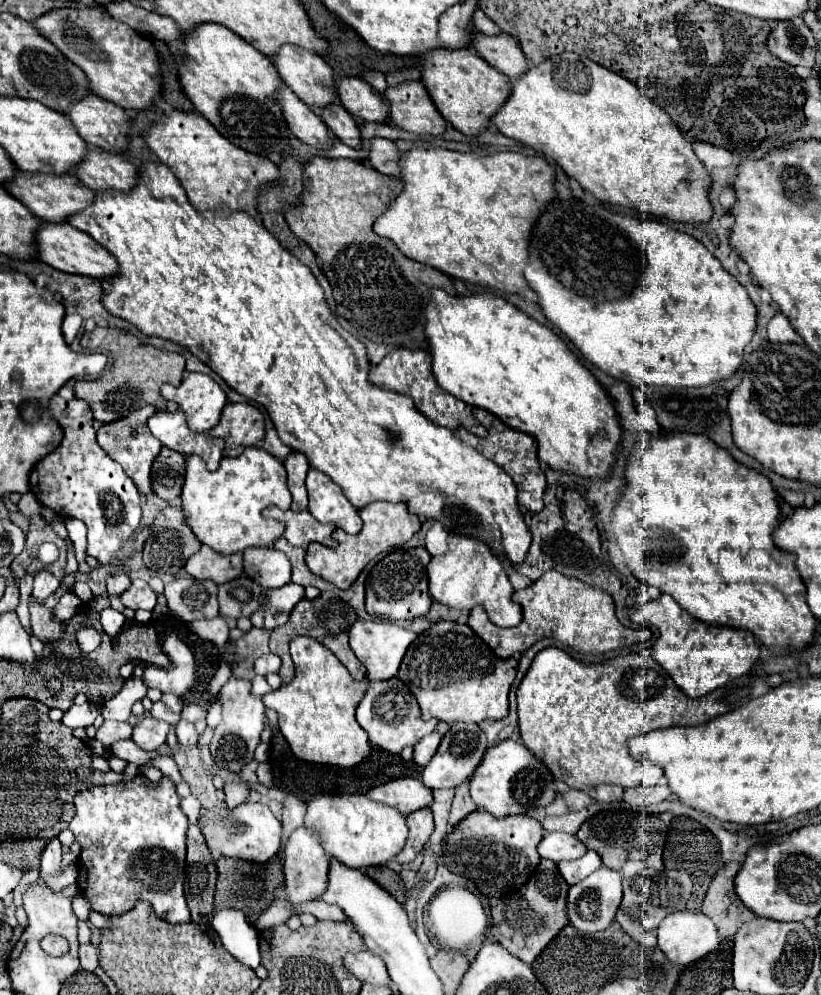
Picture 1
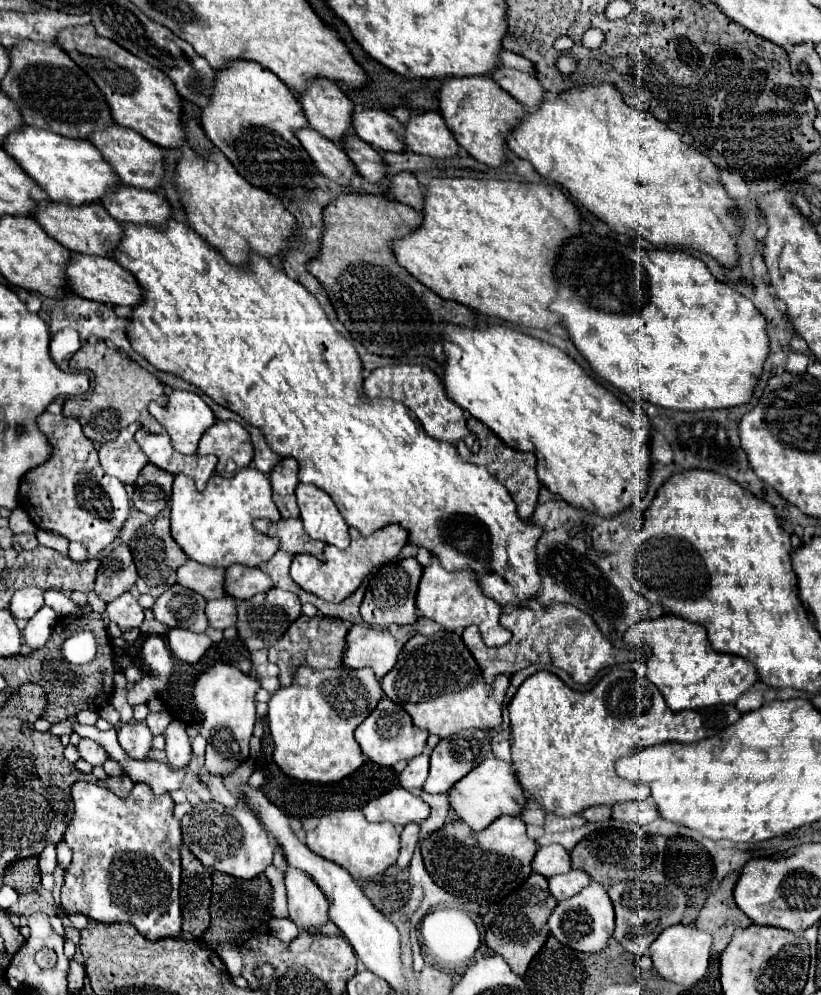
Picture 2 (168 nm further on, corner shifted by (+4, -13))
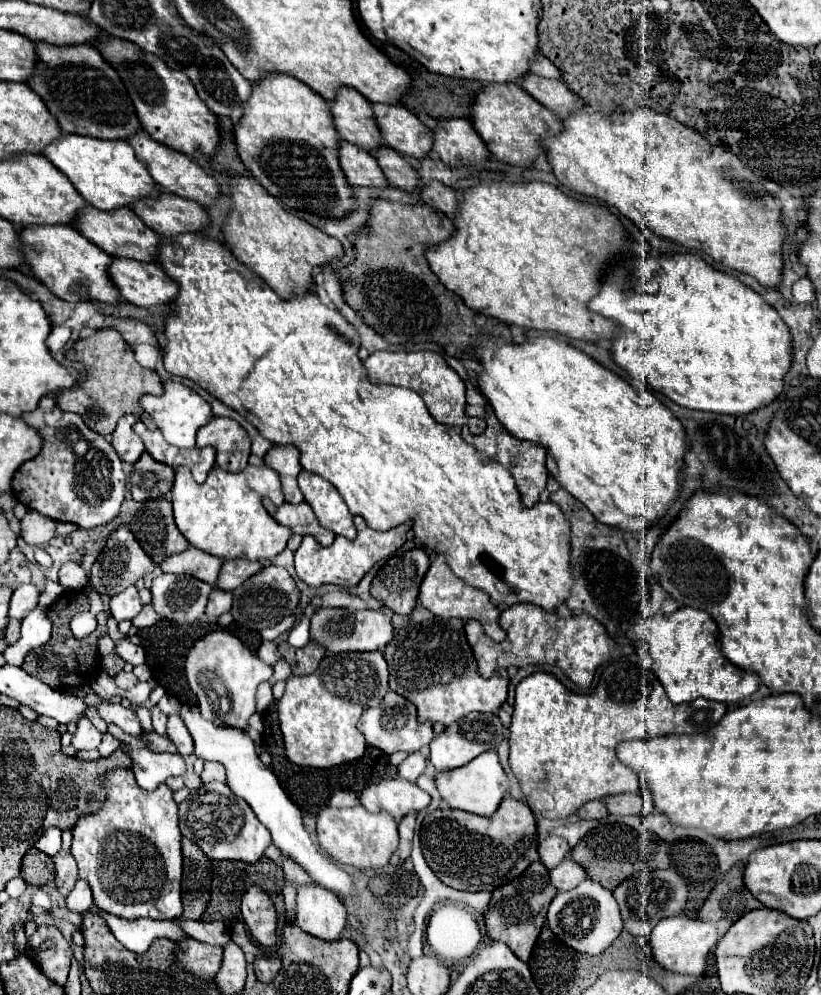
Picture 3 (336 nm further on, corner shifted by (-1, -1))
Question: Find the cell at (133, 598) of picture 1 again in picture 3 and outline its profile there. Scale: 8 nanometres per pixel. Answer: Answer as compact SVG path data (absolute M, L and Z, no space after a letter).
M129 586L121 594L113 596L111 604L109 604L109 610L111 610L111 614L117 622L133 620L143 610L143 604L139 600L139 590L135 586Z

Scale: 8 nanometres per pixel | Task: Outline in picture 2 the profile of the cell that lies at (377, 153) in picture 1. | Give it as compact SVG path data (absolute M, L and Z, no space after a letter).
M400 172L400 174L392 176L392 188L390 188L390 192L402 204L412 206L418 212L422 212L422 208L424 208L424 194L422 194L422 186L418 184L414 174Z

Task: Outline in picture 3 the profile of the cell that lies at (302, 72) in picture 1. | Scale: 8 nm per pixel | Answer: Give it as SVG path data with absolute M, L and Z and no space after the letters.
M337 88L337 96L333 102L329 102L329 110L341 140L357 144L367 152L383 144L371 102L355 88Z

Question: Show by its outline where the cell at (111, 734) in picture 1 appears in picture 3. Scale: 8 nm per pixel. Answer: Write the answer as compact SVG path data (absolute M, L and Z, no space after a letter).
M81 718L81 722L77 722L77 732L73 734L71 744L75 746L75 750L93 750L99 748L103 734L87 720Z

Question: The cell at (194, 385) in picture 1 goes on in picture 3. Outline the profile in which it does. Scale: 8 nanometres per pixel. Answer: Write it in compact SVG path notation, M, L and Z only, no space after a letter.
M169 380L165 382L165 392L161 396L153 396L153 394L145 394L141 398L141 406L145 412L151 414L151 418L155 420L157 428L163 432L165 440L177 448L193 448L195 446L195 436L197 430L201 426L205 426L213 414L211 414L211 406L189 386L177 382L177 380Z

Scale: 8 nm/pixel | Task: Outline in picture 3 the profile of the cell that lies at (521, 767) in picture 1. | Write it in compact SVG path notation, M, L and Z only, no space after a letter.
M489 750L489 752L483 752L481 756L477 756L475 760L471 760L469 764L461 766L461 768L441 772L437 776L437 788L443 796L443 800L447 800L451 804L451 808L467 810L467 812L477 814L477 816L493 816L493 812L499 808L501 800L509 792L509 780L507 780L507 776L499 764L497 752Z

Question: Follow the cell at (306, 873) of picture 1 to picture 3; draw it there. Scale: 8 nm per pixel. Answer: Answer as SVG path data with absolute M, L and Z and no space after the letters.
M303 884L297 890L295 904L297 920L305 932L323 938L323 940L339 940L343 936L343 928L347 924L347 910L341 900L319 884Z

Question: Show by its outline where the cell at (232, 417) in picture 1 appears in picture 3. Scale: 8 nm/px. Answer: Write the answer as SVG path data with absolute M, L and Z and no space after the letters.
M213 418L201 432L197 432L197 448L213 446L217 450L217 464L224 470L239 472L248 465L251 440L245 428L233 418Z

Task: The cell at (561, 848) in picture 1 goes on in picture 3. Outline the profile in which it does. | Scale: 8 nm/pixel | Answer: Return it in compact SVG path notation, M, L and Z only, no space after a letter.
M547 836L539 842L539 856L541 862L551 870L555 868L559 862L563 862L569 854L569 844L565 838L561 836Z

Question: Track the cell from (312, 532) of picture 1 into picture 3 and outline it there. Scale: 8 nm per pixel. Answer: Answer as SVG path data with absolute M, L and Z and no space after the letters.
M285 502L276 510L273 517L279 524L291 528L293 534L313 536L321 546L329 546L335 538L335 534L331 530L323 528L317 522L317 518L307 502L297 505Z

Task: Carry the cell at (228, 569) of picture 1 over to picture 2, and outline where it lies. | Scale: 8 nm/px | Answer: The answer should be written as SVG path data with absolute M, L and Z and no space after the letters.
M186 560L178 568L178 582L190 590L196 590L206 600L224 596L224 568L202 566L198 562Z

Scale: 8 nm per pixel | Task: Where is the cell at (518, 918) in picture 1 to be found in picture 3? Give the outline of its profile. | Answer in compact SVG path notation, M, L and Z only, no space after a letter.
M533 862L529 866L529 878L527 878L527 870L525 870L517 880L511 880L509 884L505 884L493 892L493 900L489 902L489 910L485 912L487 934L493 940L501 940L501 942L509 944L509 948L513 948L513 952L517 952L517 956L521 956L521 960L527 962L531 956L533 944L539 938L539 932L545 924L547 908L549 908L551 900L555 898L555 894L557 894L557 890L549 882L547 868L541 862Z

